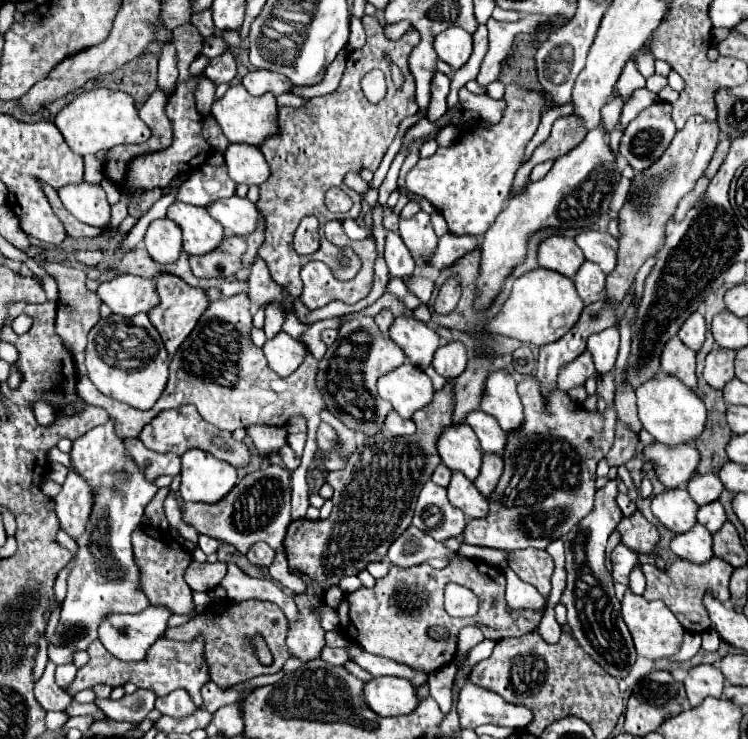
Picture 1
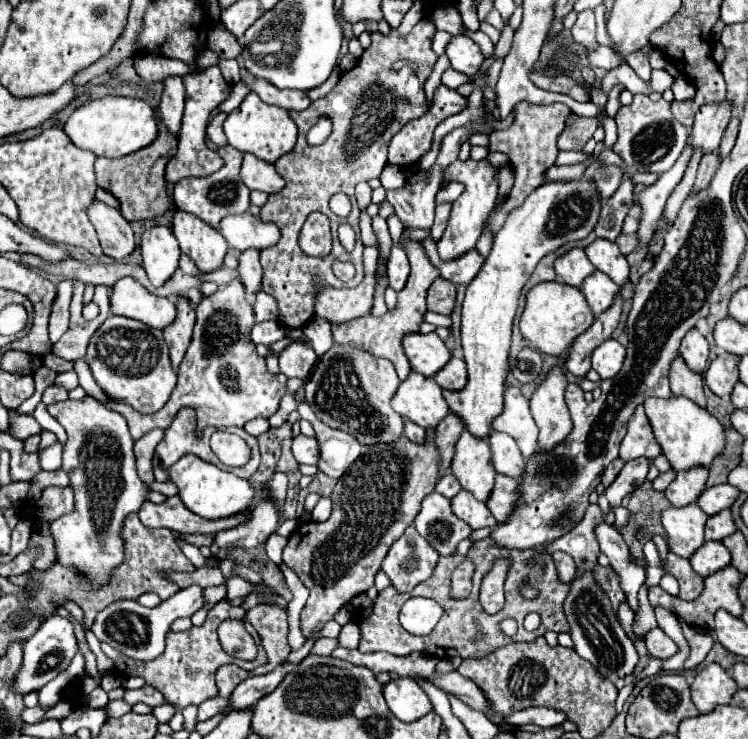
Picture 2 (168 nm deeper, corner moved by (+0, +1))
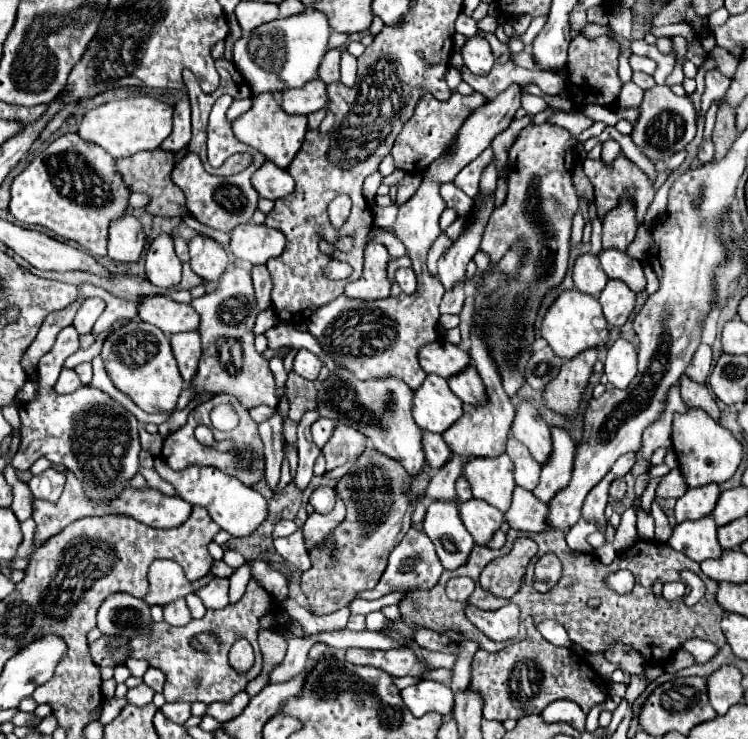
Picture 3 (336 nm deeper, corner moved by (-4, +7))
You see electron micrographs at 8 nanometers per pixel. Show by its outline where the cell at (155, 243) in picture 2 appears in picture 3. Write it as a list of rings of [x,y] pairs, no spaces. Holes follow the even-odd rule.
[[[161,233],[151,241],[145,255],[145,273],[147,279],[157,287],[175,287],[181,281],[181,261],[175,253],[173,237]]]

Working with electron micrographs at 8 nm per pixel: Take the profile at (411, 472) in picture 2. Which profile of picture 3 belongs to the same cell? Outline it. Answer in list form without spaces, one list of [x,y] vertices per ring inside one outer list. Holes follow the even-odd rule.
[[[367,449],[353,467],[355,471],[343,475],[335,487],[347,507],[347,515],[337,529],[333,529],[327,543],[309,551],[311,569],[301,575],[301,589],[307,595],[313,615],[333,613],[353,601],[361,591],[377,585],[389,553],[411,527],[415,501],[425,497],[425,489],[431,481],[429,463],[413,477],[405,473],[399,461],[375,449]],[[403,485],[407,485],[407,493],[403,493]]]

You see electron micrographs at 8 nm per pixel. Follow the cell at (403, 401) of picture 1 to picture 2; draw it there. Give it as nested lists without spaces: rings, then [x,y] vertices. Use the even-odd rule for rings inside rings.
[[[411,373],[393,397],[393,409],[423,429],[435,429],[449,415],[441,387],[433,377]]]

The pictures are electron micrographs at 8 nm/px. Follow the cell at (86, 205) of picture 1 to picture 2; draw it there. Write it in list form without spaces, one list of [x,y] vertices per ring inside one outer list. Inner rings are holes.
[[[93,201],[87,213],[107,257],[121,261],[135,251],[133,229],[117,209],[107,207],[101,201]]]

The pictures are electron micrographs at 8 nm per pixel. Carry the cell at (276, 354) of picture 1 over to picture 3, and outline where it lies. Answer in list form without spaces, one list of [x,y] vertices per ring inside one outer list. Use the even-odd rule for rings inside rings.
[[[299,349],[297,355],[295,355],[295,361],[293,361],[293,371],[299,373],[301,377],[305,377],[305,379],[315,381],[317,375],[319,375],[321,365],[323,363],[321,363],[321,359],[315,353],[311,353],[307,349]]]

